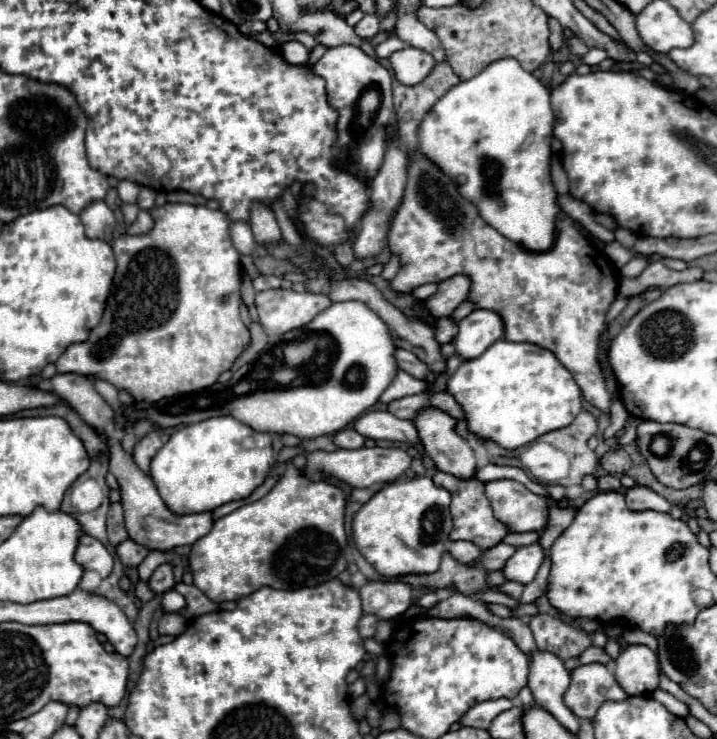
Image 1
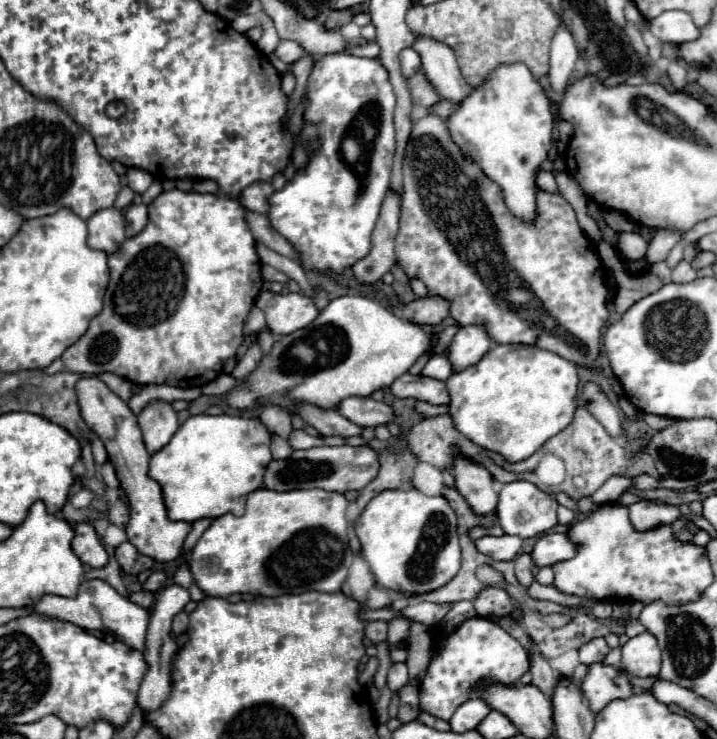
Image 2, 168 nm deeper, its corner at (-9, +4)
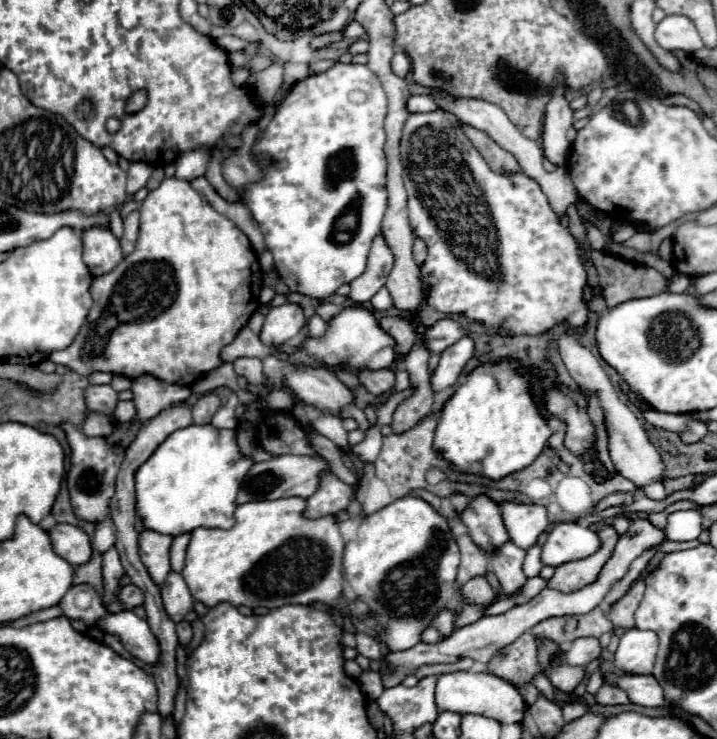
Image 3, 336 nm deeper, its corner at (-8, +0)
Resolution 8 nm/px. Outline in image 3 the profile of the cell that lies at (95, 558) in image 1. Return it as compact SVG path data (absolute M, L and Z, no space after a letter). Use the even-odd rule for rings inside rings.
M56 524L48 530L50 542L54 552L64 558L72 566L80 566L90 560L92 548L90 548L90 538L86 532L72 524Z

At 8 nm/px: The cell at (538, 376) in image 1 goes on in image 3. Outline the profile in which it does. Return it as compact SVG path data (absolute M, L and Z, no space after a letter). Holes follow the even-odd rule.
M510 360L482 364L460 382L456 394L444 404L434 432L434 452L440 452L456 472L472 472L496 482L528 468L540 456L552 430L538 402L530 398L530 378L524 372ZM474 462L480 462L478 470L474 470Z

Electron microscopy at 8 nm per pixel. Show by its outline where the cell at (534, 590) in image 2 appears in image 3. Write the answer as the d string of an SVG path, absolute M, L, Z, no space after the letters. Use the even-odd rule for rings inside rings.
M644 578L636 582L624 598L618 600L618 604L610 610L610 620L616 628L634 628L634 612L642 600L644 594Z

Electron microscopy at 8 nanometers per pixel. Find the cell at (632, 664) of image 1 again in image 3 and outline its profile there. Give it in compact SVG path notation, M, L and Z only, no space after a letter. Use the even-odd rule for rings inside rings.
M630 628L622 634L614 664L628 674L650 674L658 652L658 636L652 630Z

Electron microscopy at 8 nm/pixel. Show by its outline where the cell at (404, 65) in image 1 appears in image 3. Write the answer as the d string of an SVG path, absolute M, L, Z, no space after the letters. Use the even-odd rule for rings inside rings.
M398 50L398 52L394 54L394 58L390 60L390 64L392 64L392 72L394 72L396 76L400 76L400 78L404 78L404 76L410 72L410 58L408 58L406 52L402 52L402 50Z

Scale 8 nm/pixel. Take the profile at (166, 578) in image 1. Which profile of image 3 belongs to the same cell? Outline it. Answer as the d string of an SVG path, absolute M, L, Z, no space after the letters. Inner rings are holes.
M128 584L128 586L124 586L122 590L120 590L120 604L122 604L122 608L124 610L132 610L132 608L136 608L136 606L140 606L144 602L144 594L142 594L142 590L140 588L136 588L134 584Z

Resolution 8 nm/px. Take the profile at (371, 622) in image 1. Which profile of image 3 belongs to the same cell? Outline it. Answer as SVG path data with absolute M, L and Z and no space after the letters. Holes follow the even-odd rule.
M356 634L356 650L358 650L358 654L366 656L368 660L378 660L382 656L378 640L374 640L366 634Z

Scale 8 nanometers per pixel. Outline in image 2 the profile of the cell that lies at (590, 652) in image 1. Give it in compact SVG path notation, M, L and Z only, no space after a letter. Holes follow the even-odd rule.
M593 638L579 650L579 658L583 664L593 664L593 662L603 662L603 658L609 654L609 646L605 638Z

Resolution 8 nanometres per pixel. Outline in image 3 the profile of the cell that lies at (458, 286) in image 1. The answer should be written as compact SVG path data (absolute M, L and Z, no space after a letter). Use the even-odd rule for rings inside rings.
M398 316L398 318L382 318L380 326L382 326L382 330L386 330L386 334L390 334L394 338L394 352L396 352L394 366L396 366L410 352L414 336L416 336L416 328L408 318L402 318L402 316Z

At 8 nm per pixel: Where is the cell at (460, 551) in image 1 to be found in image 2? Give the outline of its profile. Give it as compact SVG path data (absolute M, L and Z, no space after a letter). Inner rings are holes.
M483 536L475 540L475 546L481 554L491 556L493 560L513 560L521 550L521 538L519 536Z

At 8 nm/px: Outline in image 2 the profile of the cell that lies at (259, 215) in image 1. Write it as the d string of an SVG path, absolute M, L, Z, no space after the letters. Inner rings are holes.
M257 182L241 192L239 202L243 198L243 206L247 210L257 214L267 214L267 198L271 198L271 194L273 194L273 188L269 182Z

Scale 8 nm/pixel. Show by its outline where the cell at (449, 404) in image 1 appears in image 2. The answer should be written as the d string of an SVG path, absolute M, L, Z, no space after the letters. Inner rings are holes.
M403 374L391 384L391 392L399 398L417 398L421 402L429 404L449 404L449 392L445 388L445 382L429 378L429 376L413 376Z

